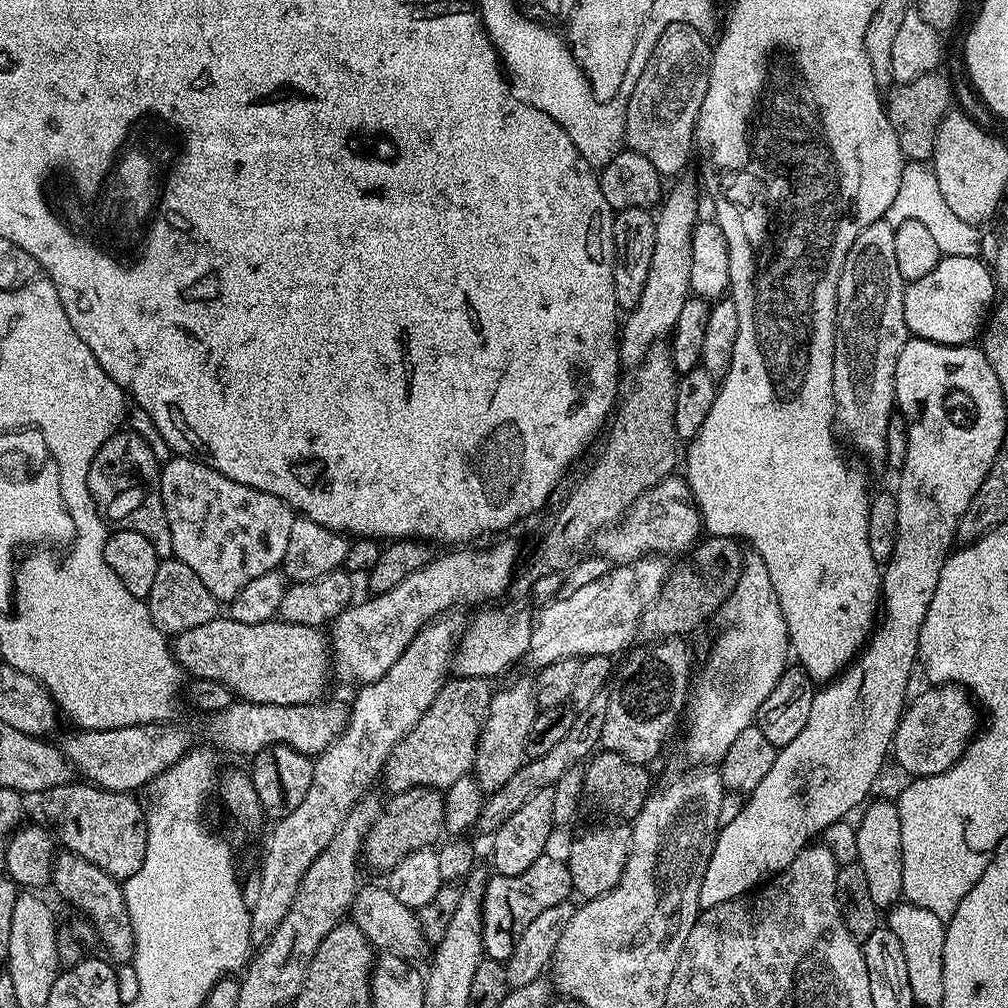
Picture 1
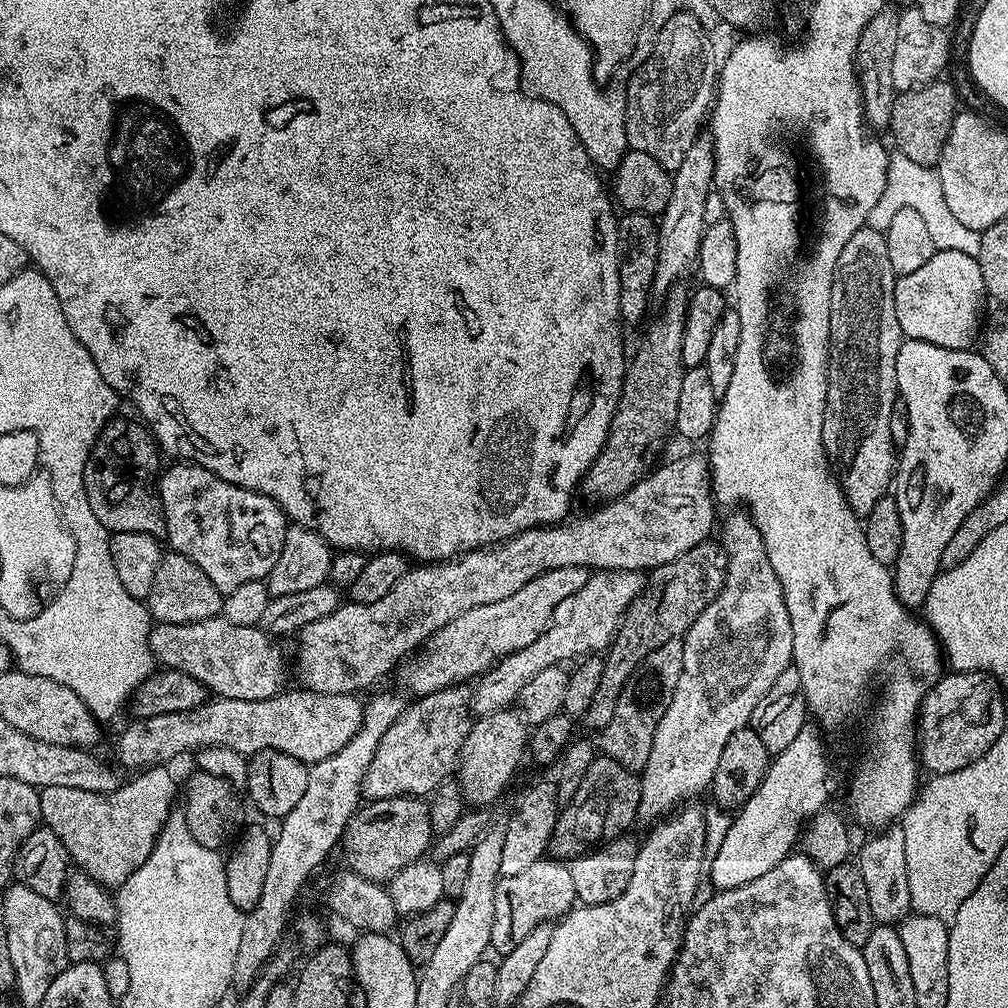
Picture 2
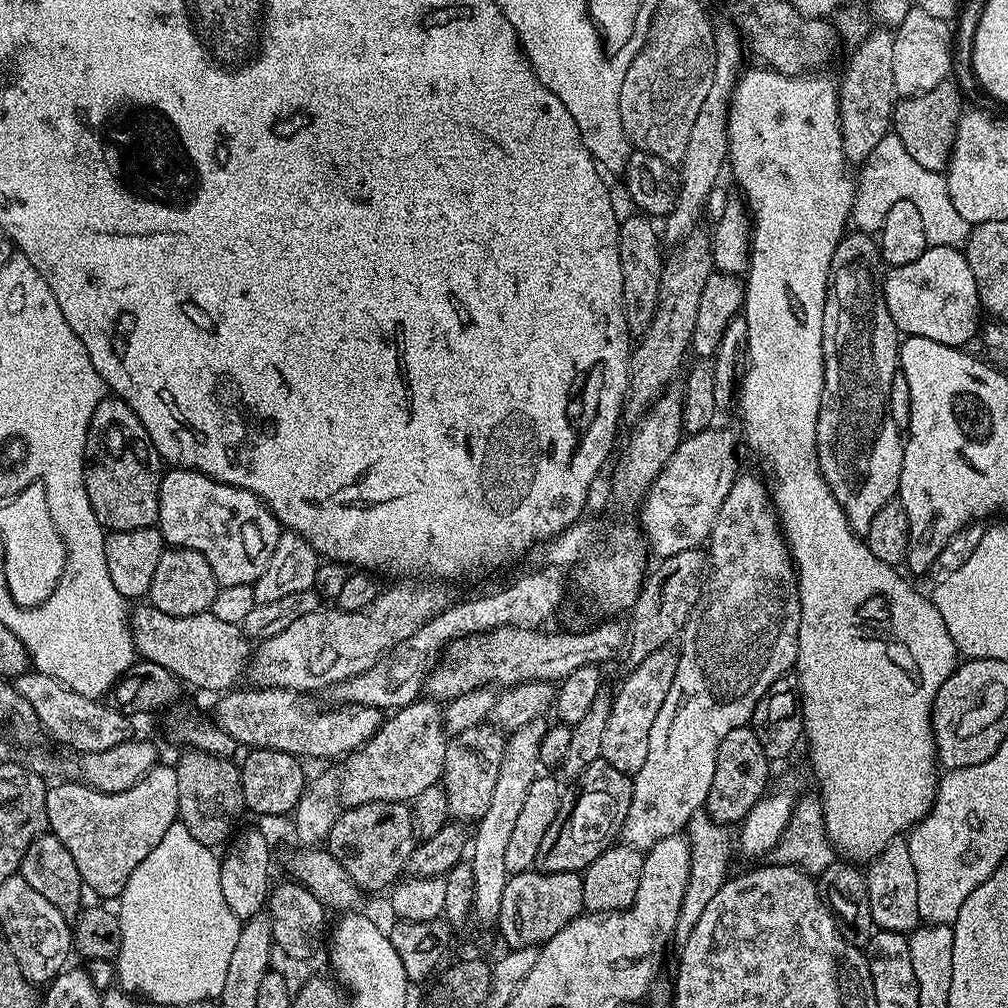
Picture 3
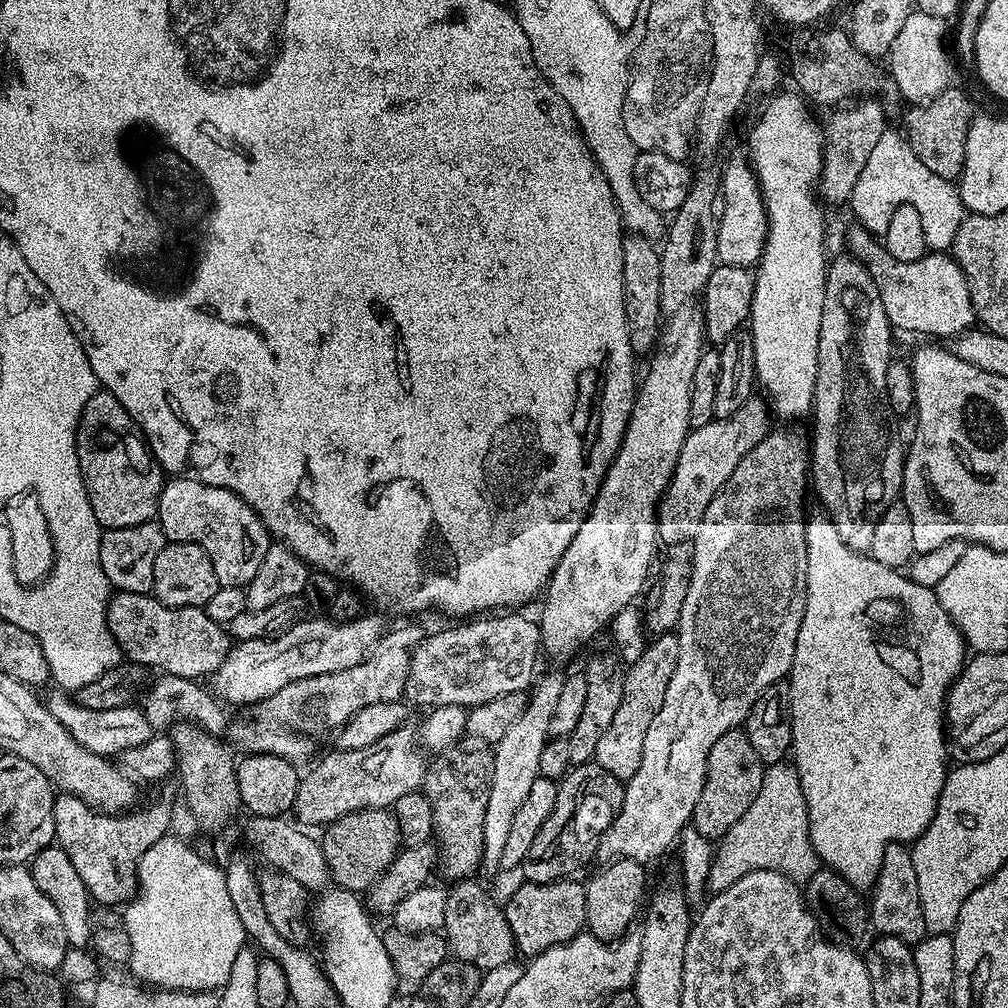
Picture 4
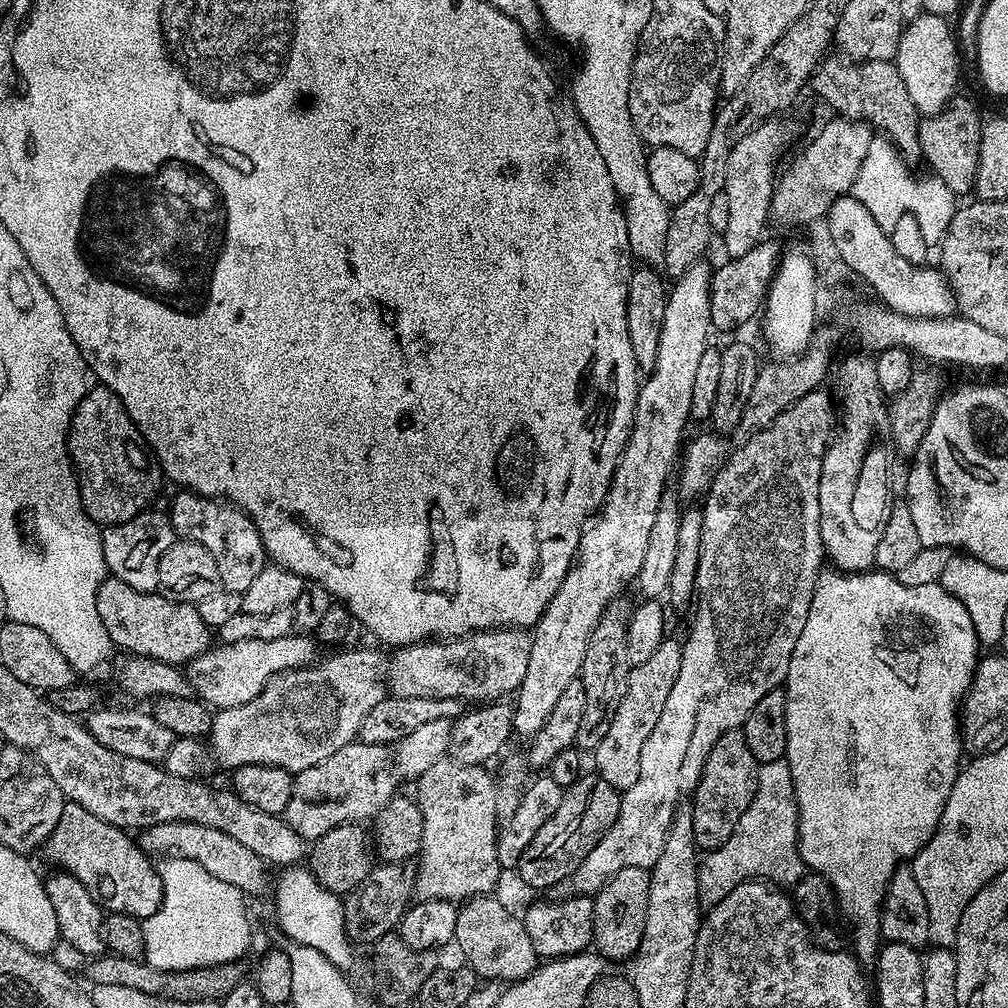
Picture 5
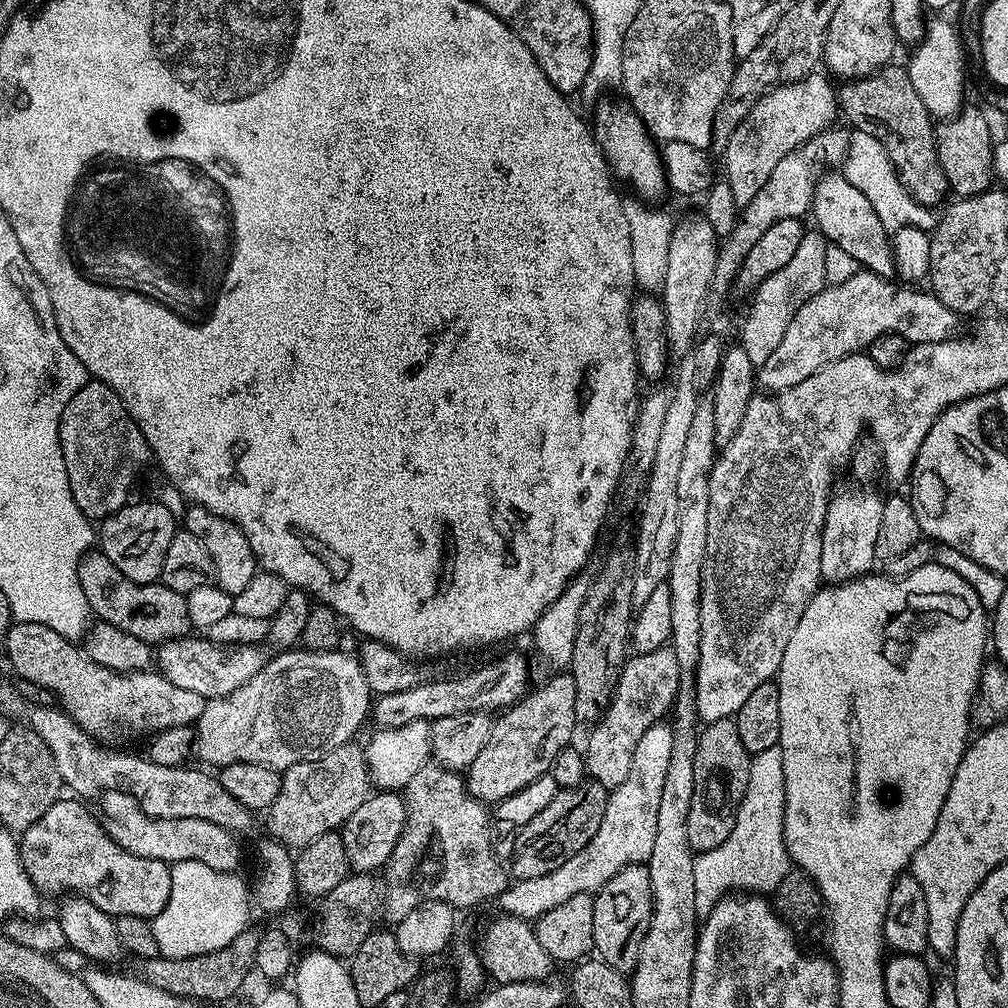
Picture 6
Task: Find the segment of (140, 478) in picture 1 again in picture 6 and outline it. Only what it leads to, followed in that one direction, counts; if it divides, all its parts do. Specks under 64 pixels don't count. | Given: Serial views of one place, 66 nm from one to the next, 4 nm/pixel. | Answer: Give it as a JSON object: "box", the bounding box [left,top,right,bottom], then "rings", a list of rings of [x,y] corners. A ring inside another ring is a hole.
{"box":[60,379,150,522],"rings":[[[89,379],[87,384],[66,402],[66,410],[62,410],[60,419],[60,445],[62,458],[66,462],[66,474],[70,478],[70,490],[74,494],[74,502],[78,502],[78,510],[93,522],[102,522],[107,516],[113,516],[124,505],[129,503],[132,483],[140,472],[140,467],[150,460],[150,449],[138,426],[128,417],[123,402],[110,390],[108,384],[101,380]]]}

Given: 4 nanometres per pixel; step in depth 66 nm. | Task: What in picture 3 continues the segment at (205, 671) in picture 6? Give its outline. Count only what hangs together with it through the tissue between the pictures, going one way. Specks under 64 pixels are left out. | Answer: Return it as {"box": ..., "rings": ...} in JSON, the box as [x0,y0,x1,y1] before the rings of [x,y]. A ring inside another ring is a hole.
{"box":[250,582,449,694],"rings":[[[398,582],[394,588],[385,587],[370,606],[362,610],[342,612],[335,606],[325,607],[314,614],[306,614],[297,618],[293,624],[286,626],[282,634],[274,634],[274,638],[259,641],[250,656],[250,668],[256,671],[255,683],[261,688],[285,688],[291,692],[312,694],[319,688],[331,689],[333,685],[346,683],[348,679],[370,670],[392,648],[412,634],[428,620],[434,619],[449,603],[447,587],[432,582]]]}

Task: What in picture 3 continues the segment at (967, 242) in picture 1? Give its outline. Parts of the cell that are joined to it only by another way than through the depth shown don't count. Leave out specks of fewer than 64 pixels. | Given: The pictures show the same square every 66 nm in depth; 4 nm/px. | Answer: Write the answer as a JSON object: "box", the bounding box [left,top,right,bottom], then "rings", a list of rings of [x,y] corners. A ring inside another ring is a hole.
{"box":[850,134,970,248],"rings":[[[895,134],[884,136],[882,142],[878,142],[878,146],[874,146],[874,150],[864,161],[860,171],[862,172],[860,176],[858,174],[856,201],[850,217],[851,223],[859,231],[869,234],[879,233],[882,222],[886,222],[886,213],[890,211],[890,206],[894,206],[894,202],[905,200],[906,202],[914,202],[914,206],[918,206],[918,214],[922,214],[922,226],[926,226],[926,238],[929,245],[960,248],[967,241],[970,226],[966,222],[966,218],[962,218],[962,214],[958,214],[958,210],[954,210],[954,202],[950,202],[947,179],[941,173],[931,172],[918,166],[918,162],[914,162],[914,158],[910,158],[906,146],[902,146],[902,142]]]}

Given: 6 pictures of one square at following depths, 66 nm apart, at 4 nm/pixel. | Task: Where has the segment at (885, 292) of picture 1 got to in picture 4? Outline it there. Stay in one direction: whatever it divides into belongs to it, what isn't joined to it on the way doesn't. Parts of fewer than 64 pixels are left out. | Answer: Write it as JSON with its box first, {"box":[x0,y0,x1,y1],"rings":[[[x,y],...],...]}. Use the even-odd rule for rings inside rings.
{"box":[810,254,905,553],"rings":[[[851,254],[829,263],[824,278],[822,326],[818,334],[818,366],[814,397],[814,426],[810,435],[810,484],[824,503],[823,511],[834,522],[842,542],[855,552],[871,553],[878,518],[901,495],[904,487],[905,445],[896,433],[897,417],[886,398],[886,370],[894,359],[894,329],[886,318],[882,294],[874,286],[868,268]]]}

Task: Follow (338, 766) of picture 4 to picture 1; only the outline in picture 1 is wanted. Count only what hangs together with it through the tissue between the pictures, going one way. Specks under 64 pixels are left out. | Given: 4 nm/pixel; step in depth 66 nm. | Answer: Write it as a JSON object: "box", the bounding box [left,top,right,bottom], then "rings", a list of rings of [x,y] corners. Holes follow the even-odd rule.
{"box":[382,675,494,794],"rings":[[[457,675],[444,681],[426,714],[394,746],[384,762],[382,781],[395,794],[411,788],[447,790],[452,783],[472,772],[476,743],[494,695],[487,679]]]}

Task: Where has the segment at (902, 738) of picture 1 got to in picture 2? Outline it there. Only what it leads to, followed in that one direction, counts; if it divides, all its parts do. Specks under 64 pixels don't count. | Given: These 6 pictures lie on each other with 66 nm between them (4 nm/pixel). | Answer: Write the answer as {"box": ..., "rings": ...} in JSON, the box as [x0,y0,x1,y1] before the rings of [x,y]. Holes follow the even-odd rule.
{"box":[917,669,1006,775],"rings":[[[980,669],[941,675],[923,698],[917,716],[917,757],[931,775],[954,773],[977,761],[1006,727],[999,681]]]}

